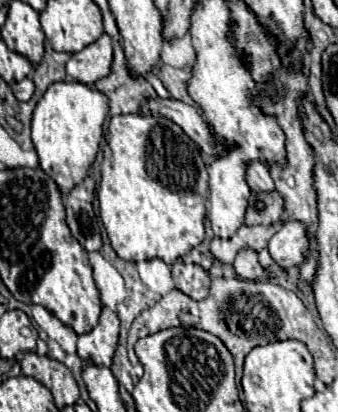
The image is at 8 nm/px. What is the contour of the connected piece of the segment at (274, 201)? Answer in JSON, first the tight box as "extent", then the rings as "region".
{"extent":[245,192,283,226],"region":[[[251,192],[249,208],[245,214],[245,226],[269,226],[279,222],[283,216],[283,200],[277,192],[257,194]]]}

